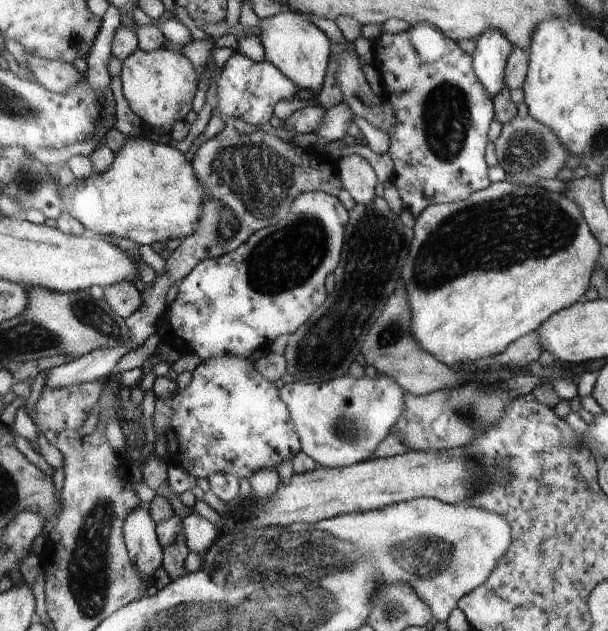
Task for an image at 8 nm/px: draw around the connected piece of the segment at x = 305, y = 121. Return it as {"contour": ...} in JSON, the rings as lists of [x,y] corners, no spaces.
{"contour":[[[302,106],[301,109],[282,120],[274,113],[269,119],[269,123],[277,129],[277,127],[286,128],[293,134],[315,133],[317,127],[321,125],[323,115],[327,113],[327,108],[322,106]]]}

